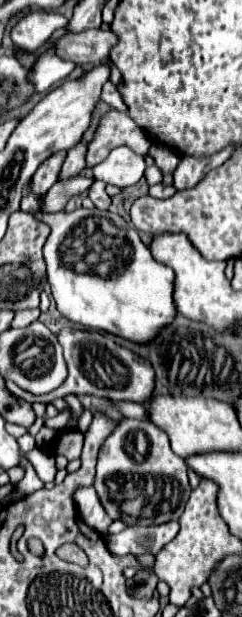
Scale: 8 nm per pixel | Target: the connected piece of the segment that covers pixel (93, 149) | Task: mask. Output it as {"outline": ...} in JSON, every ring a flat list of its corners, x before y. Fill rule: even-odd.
{"outline":[[110,108,98,122,98,128,94,132,94,140,88,144,86,152,86,166,94,168,102,160,106,160,108,152,112,152,118,146,128,146,136,154,146,156,150,148,148,136,142,132,142,128,136,126,134,120,126,112]]}

